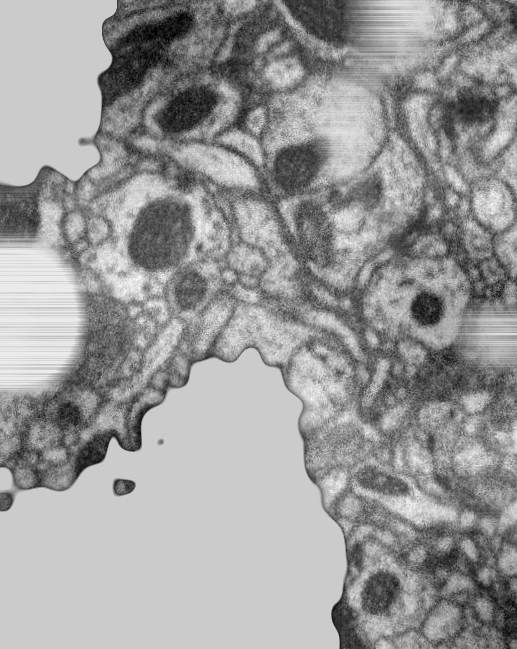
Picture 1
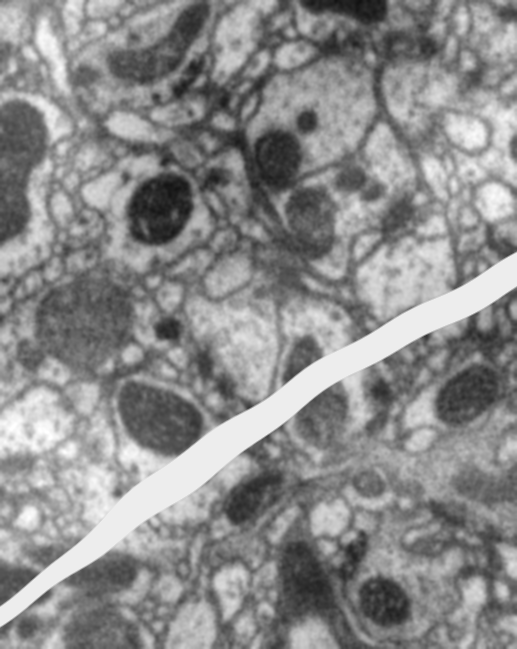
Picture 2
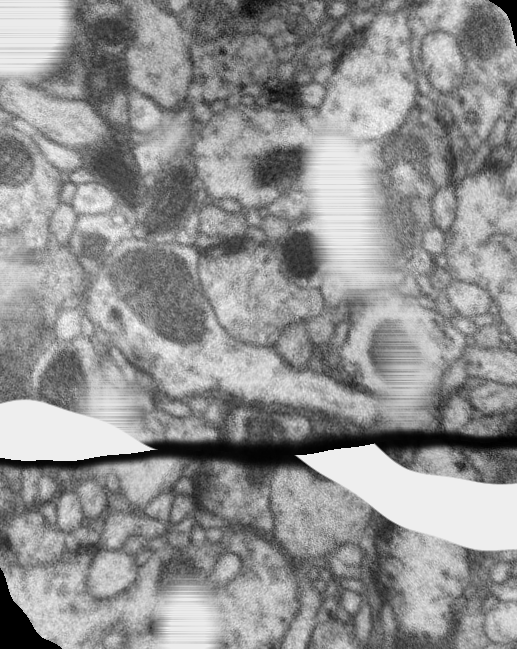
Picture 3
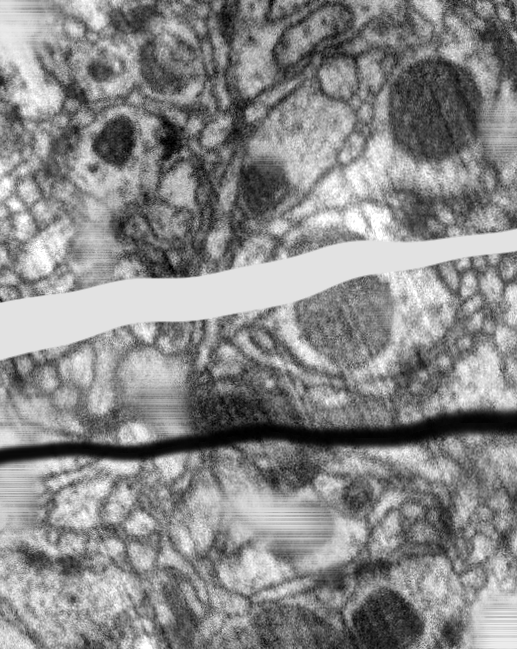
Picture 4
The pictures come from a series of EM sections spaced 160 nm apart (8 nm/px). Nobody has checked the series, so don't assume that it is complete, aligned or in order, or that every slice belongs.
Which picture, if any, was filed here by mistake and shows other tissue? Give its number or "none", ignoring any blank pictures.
none

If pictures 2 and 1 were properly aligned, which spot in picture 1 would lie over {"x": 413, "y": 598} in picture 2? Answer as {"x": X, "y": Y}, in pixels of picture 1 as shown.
{"x": 408, "y": 590}

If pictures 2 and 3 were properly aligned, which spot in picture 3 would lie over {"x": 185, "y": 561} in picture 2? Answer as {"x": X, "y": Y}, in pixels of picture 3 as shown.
{"x": 196, "y": 87}

